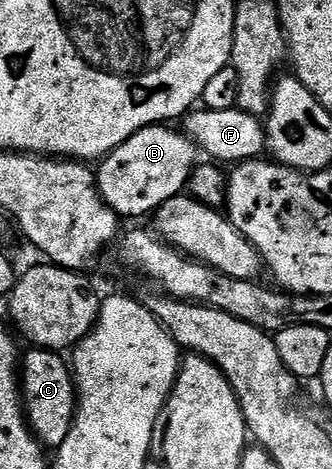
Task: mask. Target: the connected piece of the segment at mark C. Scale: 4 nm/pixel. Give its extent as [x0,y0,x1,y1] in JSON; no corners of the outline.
[21,349,77,449]

